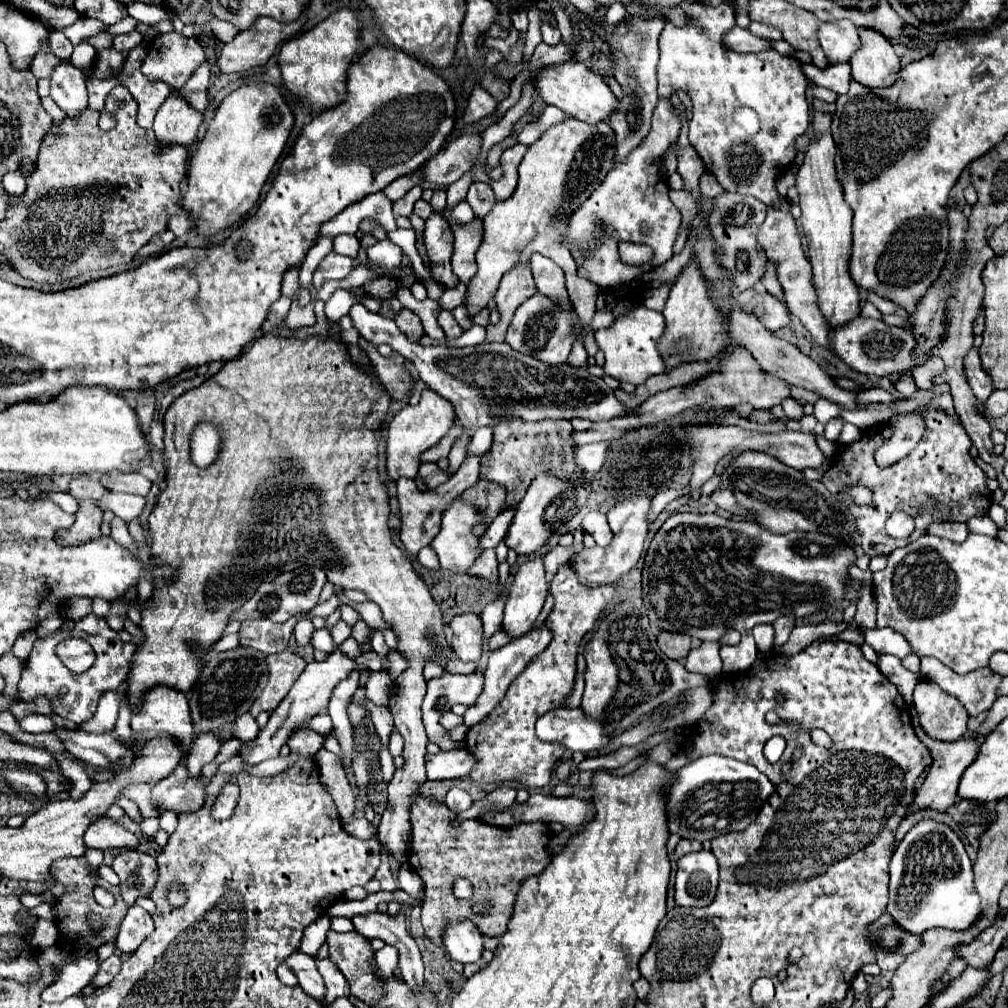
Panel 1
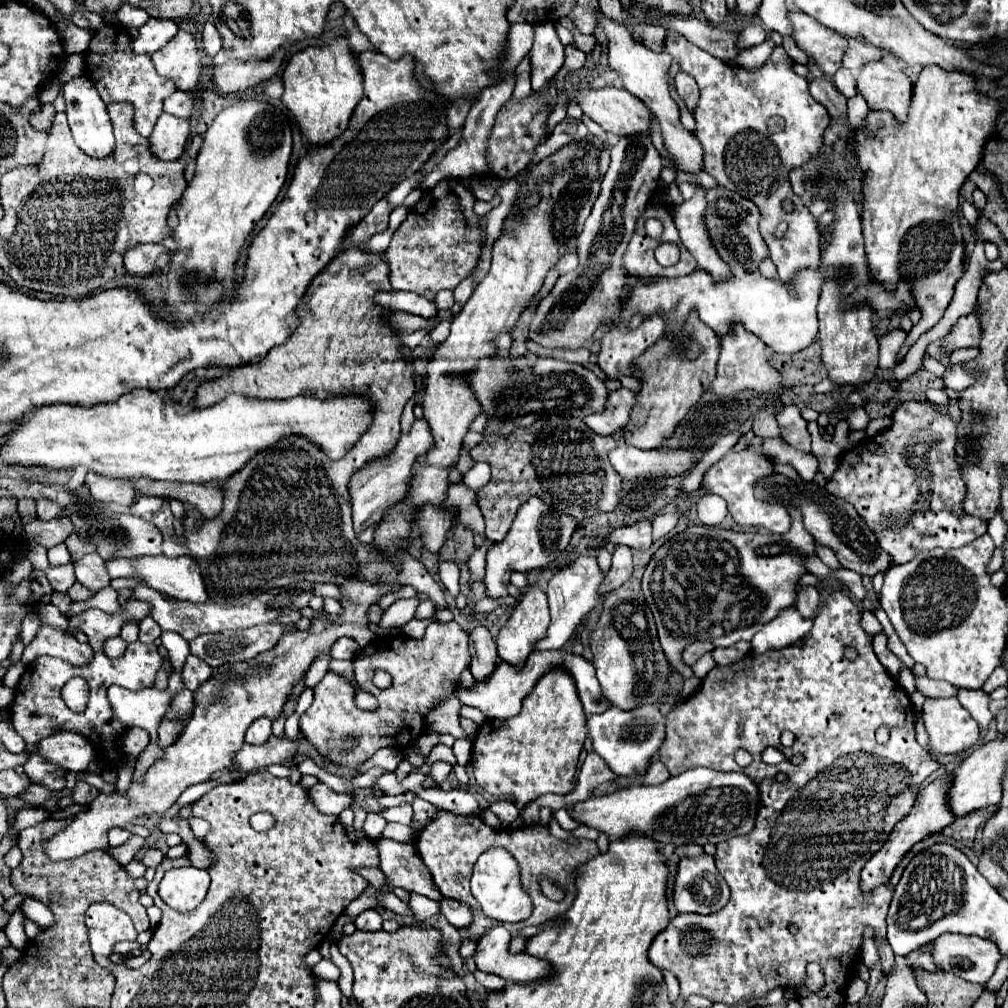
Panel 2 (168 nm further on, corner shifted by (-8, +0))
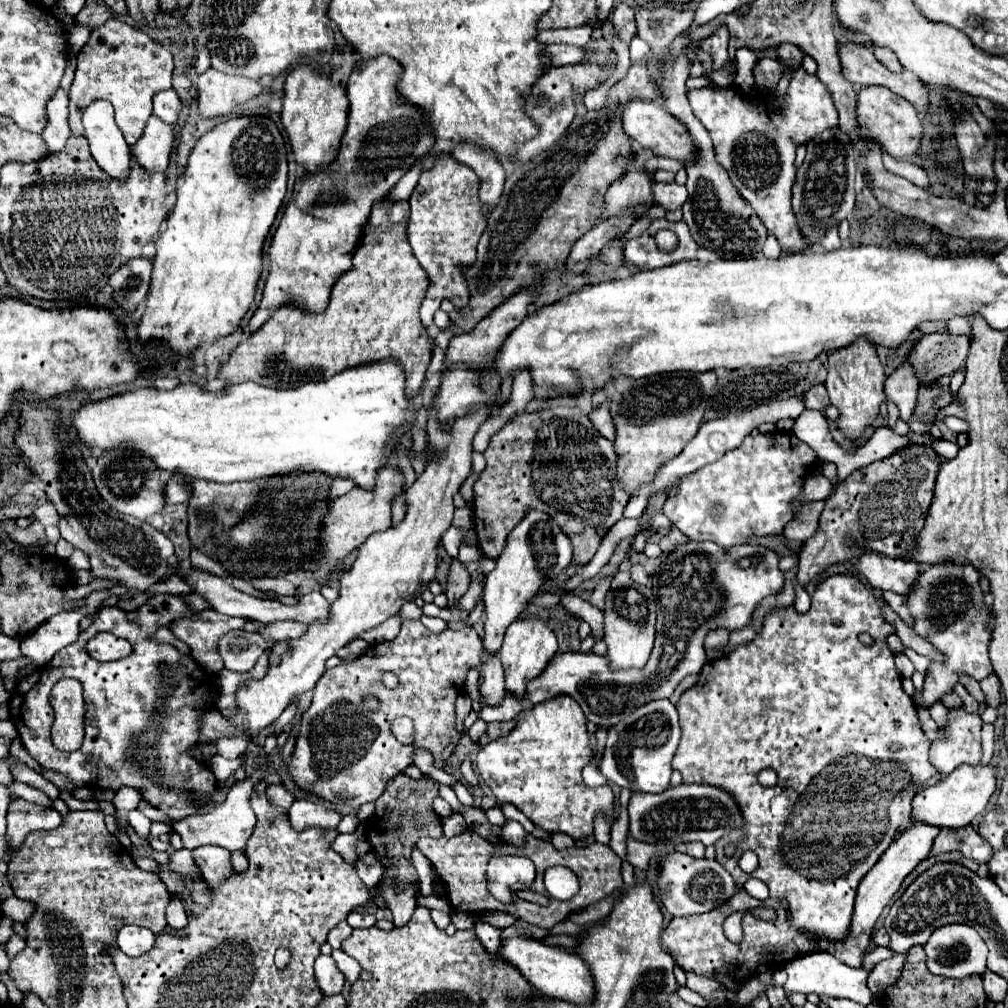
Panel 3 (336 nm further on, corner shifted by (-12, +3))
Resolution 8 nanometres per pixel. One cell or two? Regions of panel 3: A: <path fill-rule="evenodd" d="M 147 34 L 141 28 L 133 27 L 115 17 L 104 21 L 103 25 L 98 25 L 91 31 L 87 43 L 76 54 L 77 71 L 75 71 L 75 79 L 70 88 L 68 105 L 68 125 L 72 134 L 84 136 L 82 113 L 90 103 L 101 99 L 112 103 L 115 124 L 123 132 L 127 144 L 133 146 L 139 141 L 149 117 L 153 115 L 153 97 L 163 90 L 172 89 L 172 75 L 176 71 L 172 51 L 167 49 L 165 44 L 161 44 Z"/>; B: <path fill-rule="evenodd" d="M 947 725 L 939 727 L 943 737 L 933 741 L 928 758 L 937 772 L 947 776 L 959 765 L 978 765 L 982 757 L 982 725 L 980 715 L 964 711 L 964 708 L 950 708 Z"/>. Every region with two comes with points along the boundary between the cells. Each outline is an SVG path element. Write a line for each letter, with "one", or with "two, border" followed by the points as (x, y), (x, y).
A: one
B: one

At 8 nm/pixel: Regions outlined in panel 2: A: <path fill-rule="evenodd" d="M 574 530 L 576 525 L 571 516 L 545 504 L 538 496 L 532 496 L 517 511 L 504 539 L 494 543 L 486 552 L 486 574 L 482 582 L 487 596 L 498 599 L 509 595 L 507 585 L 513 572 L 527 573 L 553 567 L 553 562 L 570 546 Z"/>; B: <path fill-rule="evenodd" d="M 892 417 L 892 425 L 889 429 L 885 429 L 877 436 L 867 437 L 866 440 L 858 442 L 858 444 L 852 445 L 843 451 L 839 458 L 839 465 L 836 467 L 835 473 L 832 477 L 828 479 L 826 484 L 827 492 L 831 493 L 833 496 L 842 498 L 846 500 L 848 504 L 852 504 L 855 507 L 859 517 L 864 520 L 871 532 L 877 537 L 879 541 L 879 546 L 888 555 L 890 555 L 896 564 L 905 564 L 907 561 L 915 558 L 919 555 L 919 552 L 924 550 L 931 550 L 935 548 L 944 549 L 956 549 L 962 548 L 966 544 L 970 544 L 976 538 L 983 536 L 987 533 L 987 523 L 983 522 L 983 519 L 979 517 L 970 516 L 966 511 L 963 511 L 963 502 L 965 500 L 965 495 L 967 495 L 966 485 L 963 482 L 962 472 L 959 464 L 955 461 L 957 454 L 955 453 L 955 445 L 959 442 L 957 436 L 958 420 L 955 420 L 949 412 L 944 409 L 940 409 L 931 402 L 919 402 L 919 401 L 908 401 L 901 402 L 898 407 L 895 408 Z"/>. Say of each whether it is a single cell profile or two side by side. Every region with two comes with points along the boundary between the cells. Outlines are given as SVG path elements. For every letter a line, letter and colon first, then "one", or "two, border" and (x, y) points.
A: one
B: one

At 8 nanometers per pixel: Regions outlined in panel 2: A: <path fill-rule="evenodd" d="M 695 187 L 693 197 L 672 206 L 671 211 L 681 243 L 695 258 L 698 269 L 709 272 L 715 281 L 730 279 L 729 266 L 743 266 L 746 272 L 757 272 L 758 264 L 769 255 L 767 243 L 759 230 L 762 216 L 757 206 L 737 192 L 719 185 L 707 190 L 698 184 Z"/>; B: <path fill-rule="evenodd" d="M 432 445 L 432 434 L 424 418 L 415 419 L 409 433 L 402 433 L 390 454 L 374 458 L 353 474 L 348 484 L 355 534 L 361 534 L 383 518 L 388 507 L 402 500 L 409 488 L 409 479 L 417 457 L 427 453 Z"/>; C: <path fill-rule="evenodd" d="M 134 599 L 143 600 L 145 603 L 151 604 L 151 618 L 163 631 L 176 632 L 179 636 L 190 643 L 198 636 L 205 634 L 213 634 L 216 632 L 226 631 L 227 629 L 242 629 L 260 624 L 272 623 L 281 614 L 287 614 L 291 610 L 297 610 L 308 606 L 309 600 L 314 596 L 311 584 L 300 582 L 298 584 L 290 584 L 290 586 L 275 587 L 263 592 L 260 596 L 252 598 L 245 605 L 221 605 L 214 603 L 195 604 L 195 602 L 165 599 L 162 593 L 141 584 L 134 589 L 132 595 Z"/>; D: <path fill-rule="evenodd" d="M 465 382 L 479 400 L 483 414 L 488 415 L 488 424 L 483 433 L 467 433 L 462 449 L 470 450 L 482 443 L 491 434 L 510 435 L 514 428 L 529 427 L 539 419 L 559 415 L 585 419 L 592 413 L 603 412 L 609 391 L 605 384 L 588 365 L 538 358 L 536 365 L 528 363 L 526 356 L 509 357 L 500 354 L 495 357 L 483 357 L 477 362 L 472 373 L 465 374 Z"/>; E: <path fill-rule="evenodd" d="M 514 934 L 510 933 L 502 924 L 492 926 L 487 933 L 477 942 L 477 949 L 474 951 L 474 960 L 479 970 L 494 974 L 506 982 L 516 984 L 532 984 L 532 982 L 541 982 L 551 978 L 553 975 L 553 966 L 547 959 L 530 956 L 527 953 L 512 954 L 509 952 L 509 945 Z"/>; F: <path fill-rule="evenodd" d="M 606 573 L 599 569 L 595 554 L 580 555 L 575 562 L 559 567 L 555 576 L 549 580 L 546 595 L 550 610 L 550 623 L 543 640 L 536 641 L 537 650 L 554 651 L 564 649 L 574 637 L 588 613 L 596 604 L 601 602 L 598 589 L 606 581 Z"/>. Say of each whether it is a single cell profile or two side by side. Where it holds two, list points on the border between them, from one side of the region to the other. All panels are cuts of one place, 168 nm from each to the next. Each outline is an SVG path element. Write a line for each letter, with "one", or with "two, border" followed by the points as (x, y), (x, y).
A: two, border (706, 190), (706, 208), (703, 215), (705, 229), (715, 251), (728, 266)
B: one
C: one
D: one
E: one
F: one

